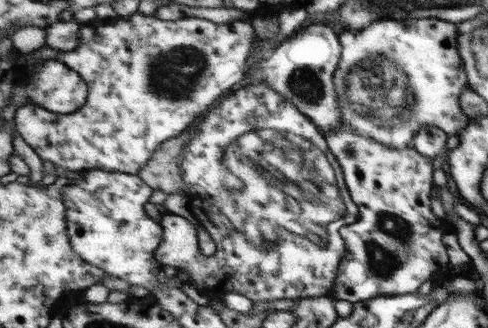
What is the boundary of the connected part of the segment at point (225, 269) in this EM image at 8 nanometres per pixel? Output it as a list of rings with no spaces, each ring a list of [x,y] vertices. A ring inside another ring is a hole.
[[[268,83],[237,88],[234,93],[225,97],[219,106],[215,105],[202,119],[201,122],[197,120],[194,125],[196,129],[194,138],[184,147],[182,168],[184,169],[186,194],[190,198],[190,209],[193,213],[196,212],[199,205],[207,209],[207,228],[205,230],[217,248],[212,256],[203,255],[199,249],[199,235],[197,235],[195,225],[187,221],[185,217],[166,214],[161,221],[165,227],[165,237],[161,247],[156,249],[157,261],[162,266],[169,265],[177,271],[187,272],[189,275],[187,282],[209,299],[209,303],[217,299],[223,301],[224,297],[231,292],[249,296],[254,303],[277,301],[277,299],[298,300],[302,297],[330,296],[337,277],[339,277],[341,265],[348,253],[348,247],[340,230],[344,226],[359,221],[361,213],[346,184],[342,165],[330,150],[323,131],[308,115],[305,115],[305,112],[291,103],[289,98],[281,95]],[[247,119],[257,119],[257,129],[259,131],[263,129],[264,143],[278,148],[276,151],[261,154],[273,167],[277,165],[274,162],[283,163],[281,167],[277,168],[283,175],[281,181],[277,181],[277,183],[270,180],[265,181],[257,170],[251,168],[253,165],[247,165],[247,157],[239,155],[238,159],[237,155],[234,155],[237,151],[240,152],[235,141],[238,141],[238,144],[242,145],[241,147],[244,149],[252,148],[256,153],[260,153],[263,149],[261,139],[249,129]],[[290,147],[295,147],[293,151],[297,151],[297,153],[303,151],[301,155],[305,161],[295,161],[295,159],[292,161],[292,151],[284,157],[281,152],[283,149],[290,150]]]

